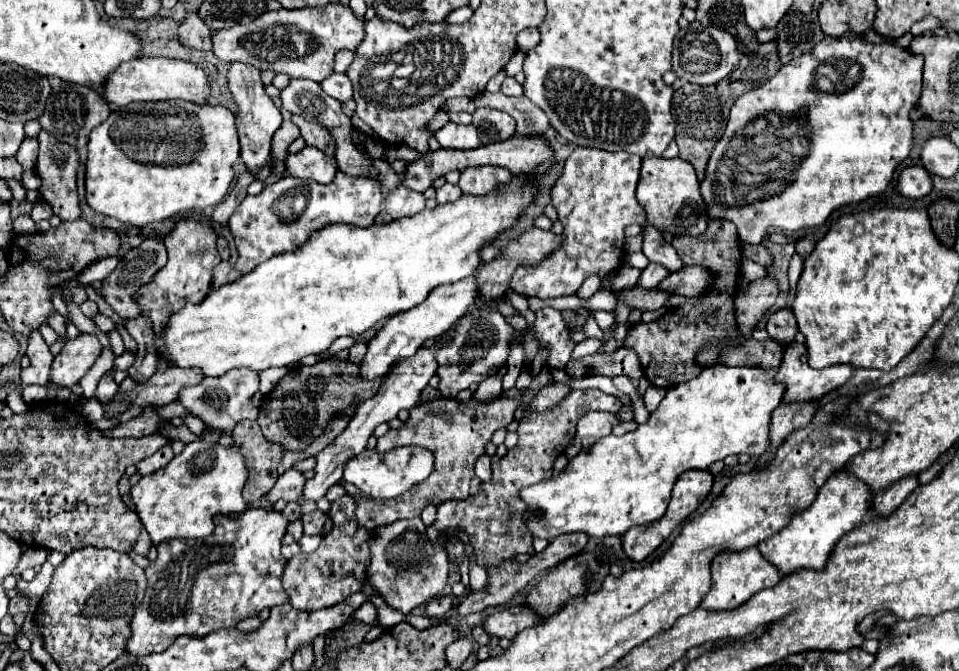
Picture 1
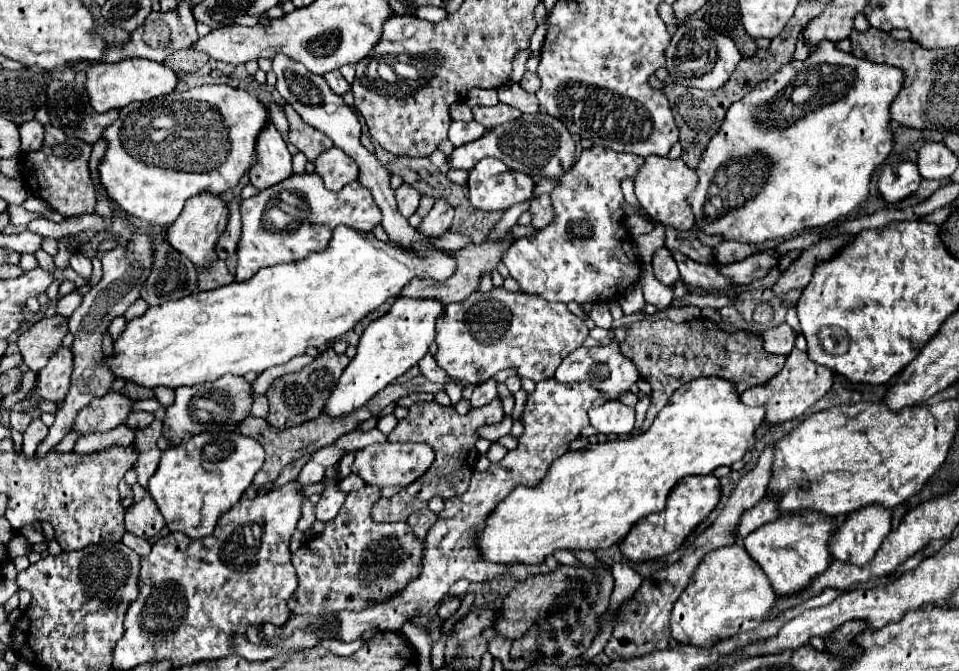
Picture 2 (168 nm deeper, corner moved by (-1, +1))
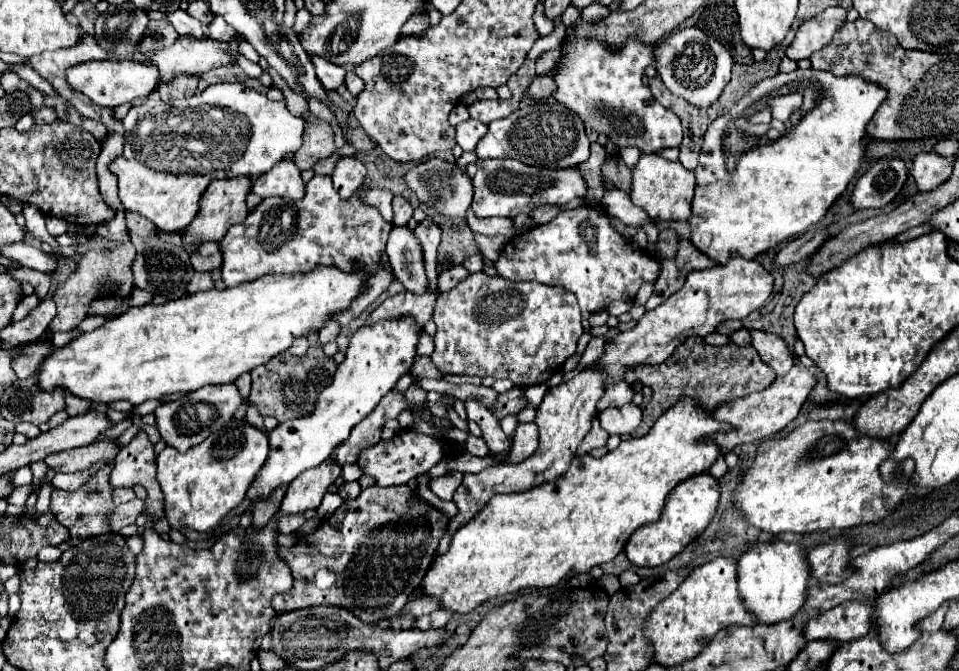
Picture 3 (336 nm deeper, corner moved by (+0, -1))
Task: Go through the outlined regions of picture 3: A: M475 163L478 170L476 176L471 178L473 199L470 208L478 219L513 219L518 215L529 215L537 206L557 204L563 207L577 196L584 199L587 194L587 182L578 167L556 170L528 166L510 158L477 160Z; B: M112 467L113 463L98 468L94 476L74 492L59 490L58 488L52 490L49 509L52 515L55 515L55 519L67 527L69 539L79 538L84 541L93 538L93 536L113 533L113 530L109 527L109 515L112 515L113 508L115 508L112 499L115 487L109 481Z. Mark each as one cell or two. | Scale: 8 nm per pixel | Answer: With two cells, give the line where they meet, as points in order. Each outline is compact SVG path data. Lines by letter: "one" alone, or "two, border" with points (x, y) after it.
A: one
B: one

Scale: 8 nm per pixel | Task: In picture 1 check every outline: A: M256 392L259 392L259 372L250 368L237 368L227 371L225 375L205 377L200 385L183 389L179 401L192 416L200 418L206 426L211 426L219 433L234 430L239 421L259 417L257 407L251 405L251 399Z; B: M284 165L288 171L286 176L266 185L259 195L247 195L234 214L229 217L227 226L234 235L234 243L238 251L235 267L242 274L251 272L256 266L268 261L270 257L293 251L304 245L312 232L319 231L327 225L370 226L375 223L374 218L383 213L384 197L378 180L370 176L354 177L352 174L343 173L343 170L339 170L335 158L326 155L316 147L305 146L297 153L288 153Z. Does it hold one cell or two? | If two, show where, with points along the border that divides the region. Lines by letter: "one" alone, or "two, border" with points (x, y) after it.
A: one
B: two, border (338, 169), (332, 179), (326, 183), (286, 175)

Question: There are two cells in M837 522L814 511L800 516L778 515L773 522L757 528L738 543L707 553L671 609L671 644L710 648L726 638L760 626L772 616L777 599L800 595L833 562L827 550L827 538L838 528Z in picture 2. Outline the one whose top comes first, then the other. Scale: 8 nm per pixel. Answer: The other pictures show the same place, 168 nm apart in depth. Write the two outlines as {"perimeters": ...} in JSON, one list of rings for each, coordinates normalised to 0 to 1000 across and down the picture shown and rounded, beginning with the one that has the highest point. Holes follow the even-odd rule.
{"perimeters":[[[[843,762],[842,766],[811,768],[811,772],[789,787],[773,805],[782,833],[790,842],[806,875],[811,893],[829,891],[851,866],[868,839],[862,820],[862,802],[874,787],[873,773]]],[[[773,806],[742,820],[734,829],[727,844],[718,870],[700,908],[700,960],[740,966],[740,963],[749,960],[757,951],[786,939],[805,918],[805,906],[810,893],[806,875],[803,875],[802,864],[798,860],[798,854],[782,833]]]]}

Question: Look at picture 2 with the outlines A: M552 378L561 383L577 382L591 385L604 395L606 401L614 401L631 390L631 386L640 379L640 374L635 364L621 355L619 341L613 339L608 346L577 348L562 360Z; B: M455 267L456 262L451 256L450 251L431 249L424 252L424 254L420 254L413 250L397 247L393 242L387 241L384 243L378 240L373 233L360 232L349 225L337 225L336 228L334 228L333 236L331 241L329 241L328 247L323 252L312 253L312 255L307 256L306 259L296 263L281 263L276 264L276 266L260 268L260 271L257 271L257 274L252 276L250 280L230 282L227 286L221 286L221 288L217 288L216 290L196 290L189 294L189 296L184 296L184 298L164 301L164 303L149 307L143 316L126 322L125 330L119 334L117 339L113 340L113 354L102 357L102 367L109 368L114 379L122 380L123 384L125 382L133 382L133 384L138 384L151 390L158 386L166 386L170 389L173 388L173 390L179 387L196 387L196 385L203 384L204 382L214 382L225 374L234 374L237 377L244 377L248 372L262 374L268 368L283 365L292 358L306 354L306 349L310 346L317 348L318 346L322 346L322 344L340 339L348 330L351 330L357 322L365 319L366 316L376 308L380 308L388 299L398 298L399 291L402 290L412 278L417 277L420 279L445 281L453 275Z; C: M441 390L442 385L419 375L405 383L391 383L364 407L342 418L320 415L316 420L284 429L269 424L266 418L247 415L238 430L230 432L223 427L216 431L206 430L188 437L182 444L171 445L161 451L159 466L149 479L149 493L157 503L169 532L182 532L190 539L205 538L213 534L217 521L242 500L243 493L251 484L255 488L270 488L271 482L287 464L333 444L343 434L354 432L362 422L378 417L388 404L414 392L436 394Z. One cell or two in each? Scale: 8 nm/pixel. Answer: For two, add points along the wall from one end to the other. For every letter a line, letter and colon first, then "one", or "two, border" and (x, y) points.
A: one
B: one
C: two, border (238, 430), (244, 435), (251, 436), (263, 448), (263, 463), (256, 472), (252, 483)

